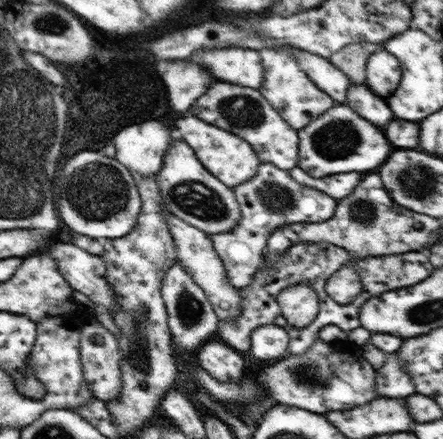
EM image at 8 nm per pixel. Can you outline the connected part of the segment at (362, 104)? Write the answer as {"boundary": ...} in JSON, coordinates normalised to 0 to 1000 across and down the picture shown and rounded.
{"boundary":[[[826,191],[799,194],[786,200],[781,235],[817,269],[853,287],[871,287],[889,260],[867,232],[867,223],[840,210]]]}

